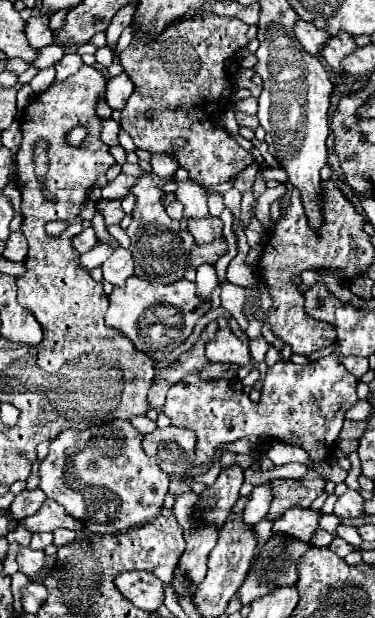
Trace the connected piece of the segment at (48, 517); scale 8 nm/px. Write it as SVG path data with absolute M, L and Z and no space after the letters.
M45 500L45 504L39 508L37 514L25 518L19 522L23 528L27 528L31 534L35 532L55 532L57 528L67 528L67 530L83 530L83 524L75 520L73 516L67 516L65 508L61 504L55 504L53 500Z

